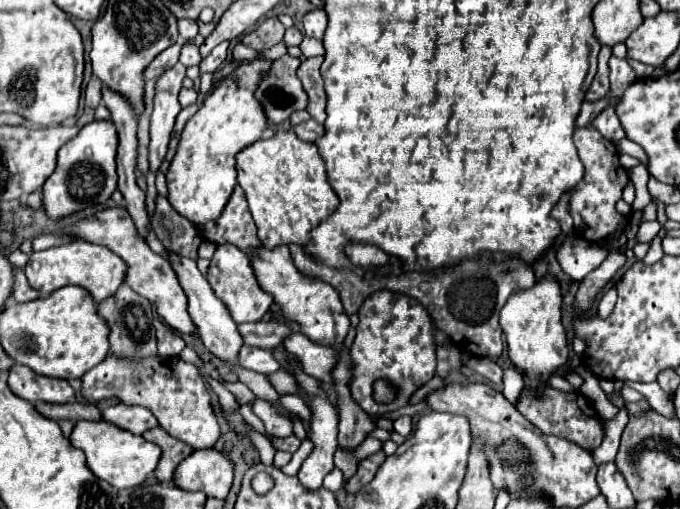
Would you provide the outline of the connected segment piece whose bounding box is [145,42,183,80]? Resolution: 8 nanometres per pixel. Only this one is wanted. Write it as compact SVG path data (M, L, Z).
M177 42L177 44L173 44L173 46L169 46L167 50L163 50L163 52L161 52L161 54L147 66L147 70L145 70L145 80L157 78L161 72L165 72L167 68L175 66L175 64L179 62L181 48L183 48L183 46Z

